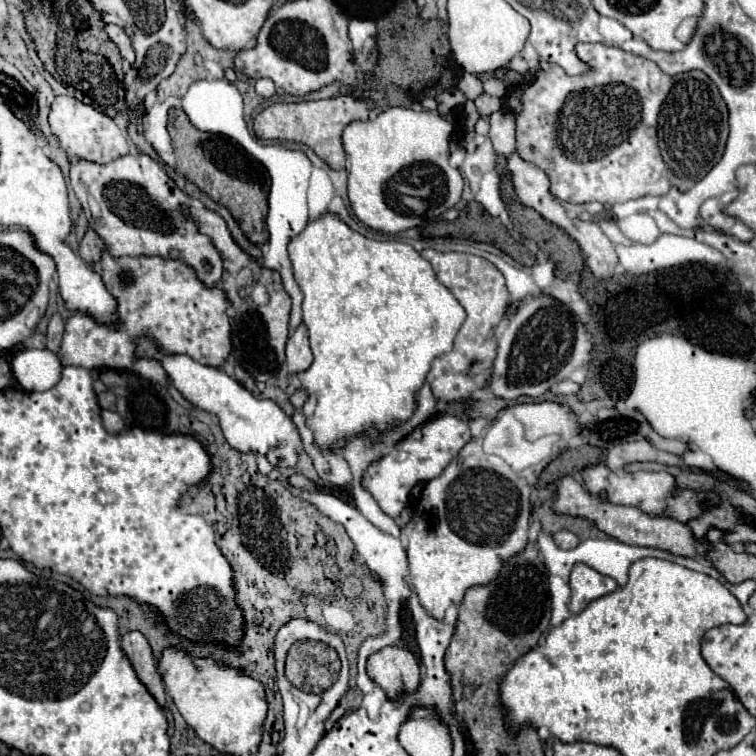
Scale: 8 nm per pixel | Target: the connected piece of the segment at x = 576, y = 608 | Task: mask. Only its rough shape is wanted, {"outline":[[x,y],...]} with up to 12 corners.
{"outline":[[586,564],[570,574],[568,608],[578,614],[618,584]]}

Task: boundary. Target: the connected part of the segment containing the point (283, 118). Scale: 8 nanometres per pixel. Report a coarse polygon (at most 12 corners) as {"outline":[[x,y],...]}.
{"outline":[[274,102],[254,118],[258,138],[310,146],[344,168],[342,130],[368,102]]}

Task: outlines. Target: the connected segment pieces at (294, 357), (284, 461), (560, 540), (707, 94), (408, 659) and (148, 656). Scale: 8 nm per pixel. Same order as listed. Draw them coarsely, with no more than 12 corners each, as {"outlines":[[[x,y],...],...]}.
{"outlines":[[[304,324],[286,344],[288,374],[300,374],[314,360]],[[146,338],[172,386],[220,418],[234,450],[276,468],[298,462],[294,422],[218,368],[164,356]],[[568,530],[554,534],[558,548],[568,550],[578,544],[578,538]],[[578,42],[524,86],[516,150],[558,200],[686,192],[722,158],[728,106]],[[404,646],[374,652],[366,670],[390,698],[416,690],[418,660]],[[130,630],[122,636],[122,650],[140,682],[166,702],[164,682],[144,634]]]}

